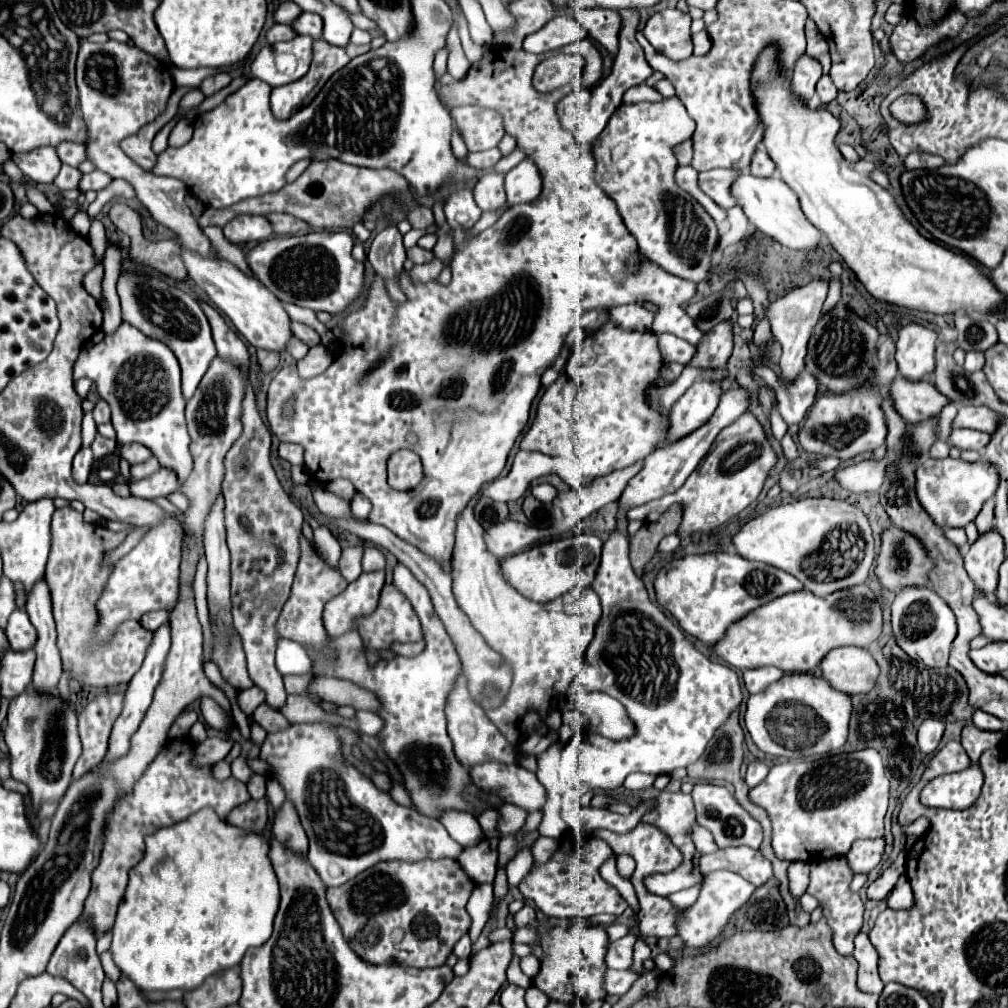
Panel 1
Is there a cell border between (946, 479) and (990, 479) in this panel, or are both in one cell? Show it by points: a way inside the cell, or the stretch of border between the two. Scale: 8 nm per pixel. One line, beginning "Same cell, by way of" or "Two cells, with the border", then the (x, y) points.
Same cell, by way of (967, 485)

